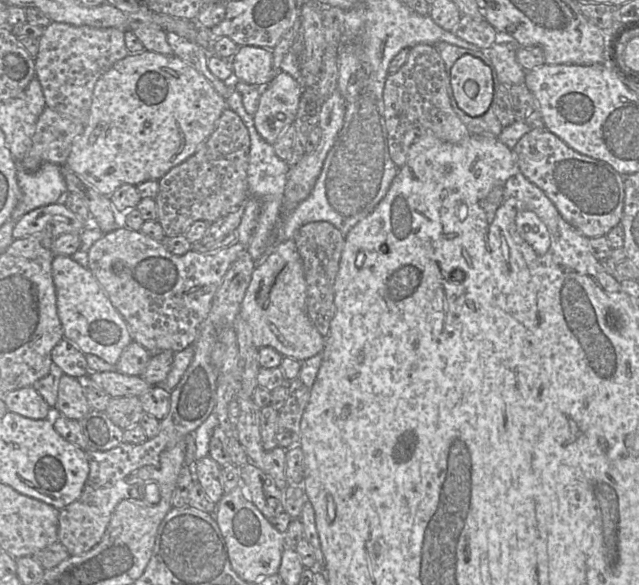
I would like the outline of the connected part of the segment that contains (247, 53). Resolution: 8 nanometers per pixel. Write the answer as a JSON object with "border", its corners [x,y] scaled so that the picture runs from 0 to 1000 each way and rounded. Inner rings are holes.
{"border":[[[377,79],[362,101],[365,126],[376,140],[416,147],[432,128],[424,84]]]}

